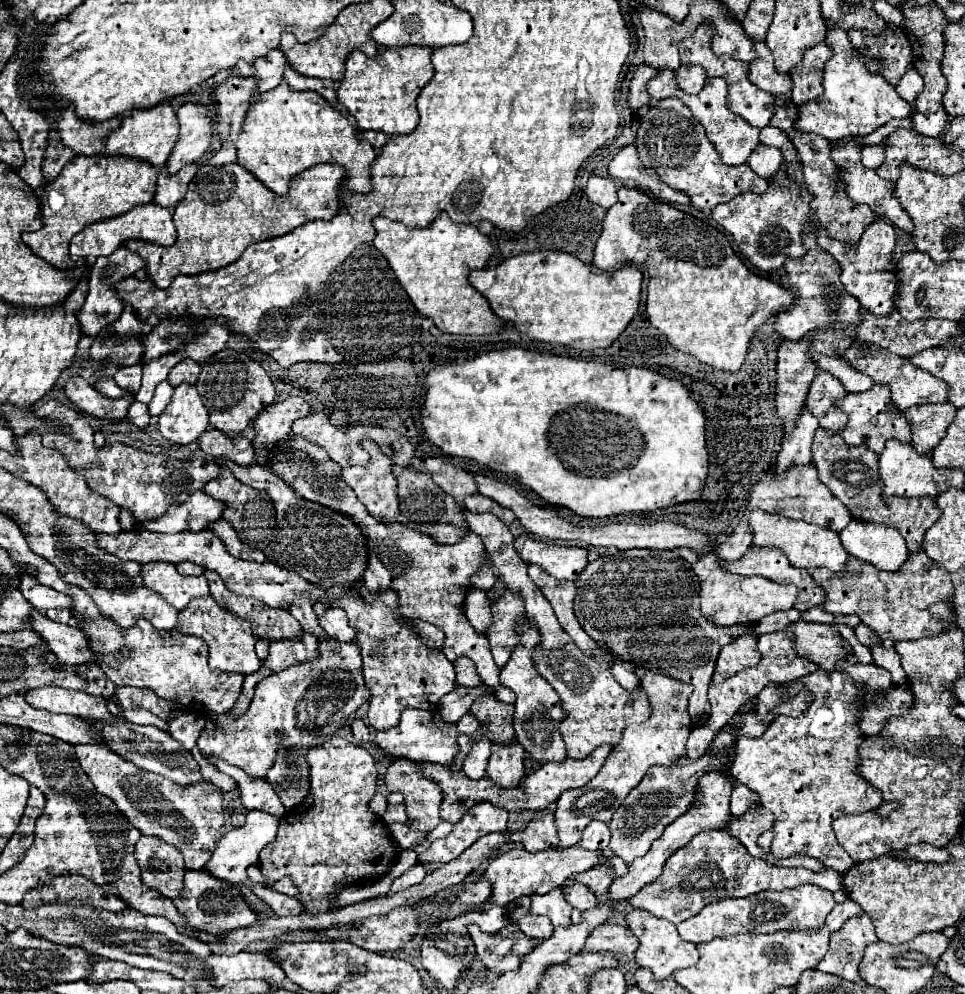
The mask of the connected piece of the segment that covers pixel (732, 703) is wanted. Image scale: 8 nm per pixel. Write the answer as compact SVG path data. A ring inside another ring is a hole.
M779 630L779 632L769 632L769 634L759 636L757 648L759 648L759 652L761 652L761 662L759 662L757 666L745 668L745 670L741 670L741 672L729 676L723 684L709 688L711 716L709 716L709 720L707 720L703 726L691 730L691 736L689 736L689 740L687 740L687 756L689 756L691 760L697 760L699 756L703 756L705 750L707 750L707 742L711 742L711 740L719 734L719 730L725 726L725 722L729 722L731 716L733 716L749 698L757 696L767 684L771 684L771 682L775 682L775 684L779 684L779 682L781 682L781 684L783 684L783 682L791 682L791 680L797 680L797 678L801 678L801 676L813 672L813 662L795 656L795 652L793 652L793 648L791 648L789 630Z

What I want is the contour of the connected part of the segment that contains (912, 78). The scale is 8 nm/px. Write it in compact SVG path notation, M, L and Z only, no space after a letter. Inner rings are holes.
M911 68L911 70L907 70L905 74L903 74L903 78L901 78L901 82L897 84L897 94L901 96L901 98L905 98L911 106L915 104L915 98L919 96L919 92L923 90L923 78L917 74L917 70L915 68Z

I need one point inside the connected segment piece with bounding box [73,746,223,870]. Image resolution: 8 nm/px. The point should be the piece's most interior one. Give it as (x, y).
(190, 817)

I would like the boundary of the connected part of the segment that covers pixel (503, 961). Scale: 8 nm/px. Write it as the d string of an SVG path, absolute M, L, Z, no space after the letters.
M469 926L469 932L473 936L475 948L477 948L477 958L491 968L497 974L505 974L507 970L517 970L521 960L513 956L511 950L511 940L495 938L495 934L481 934L477 926Z

